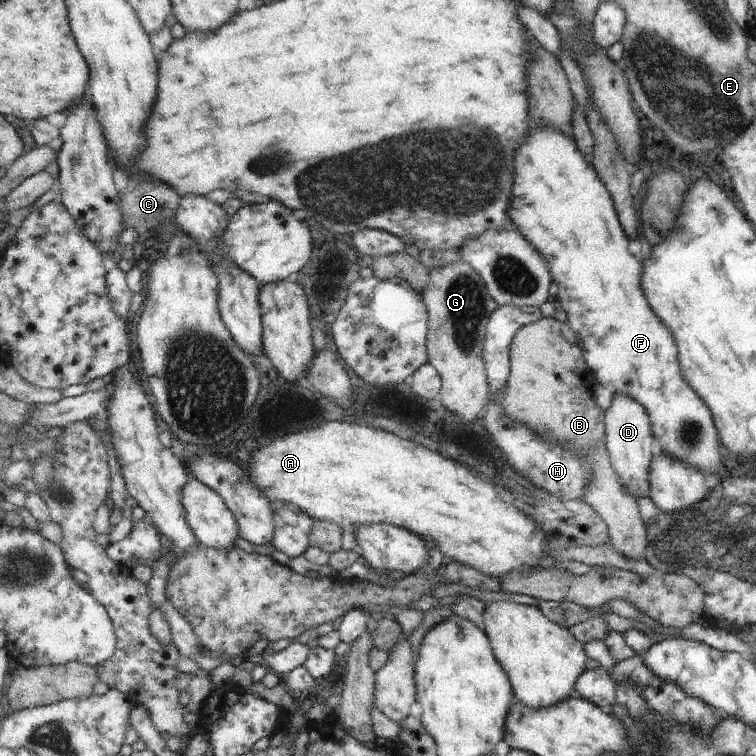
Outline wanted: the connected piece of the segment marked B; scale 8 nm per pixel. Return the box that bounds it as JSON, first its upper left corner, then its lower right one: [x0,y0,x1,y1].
[489,317,647,560]

